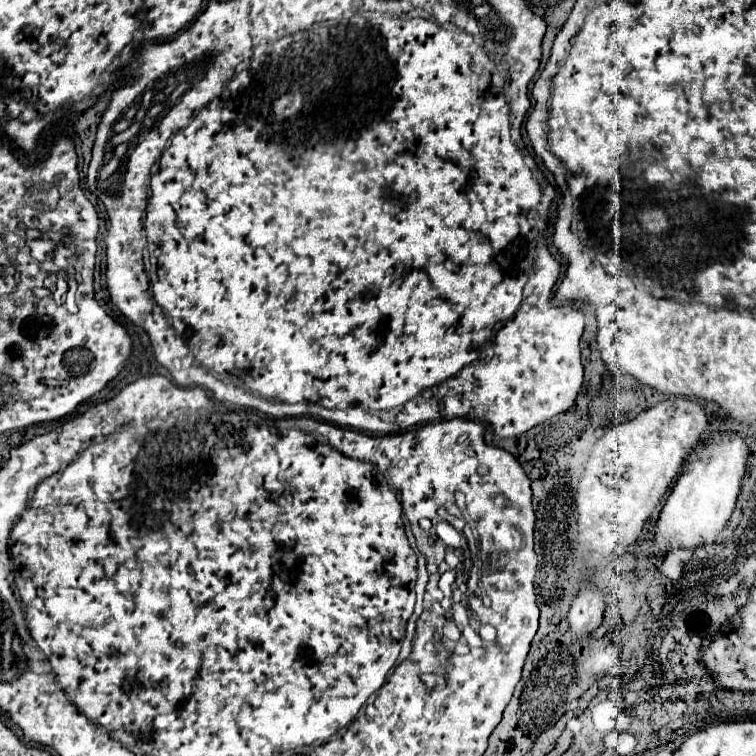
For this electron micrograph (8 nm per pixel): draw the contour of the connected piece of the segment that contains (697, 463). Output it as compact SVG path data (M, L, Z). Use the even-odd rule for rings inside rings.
M715 433L707 445L697 445L691 453L687 467L677 479L665 507L659 513L655 525L655 547L649 555L657 559L677 547L697 549L699 545L711 543L713 533L721 533L735 509L735 501L741 489L741 479L745 473L747 445L741 435L733 433Z

